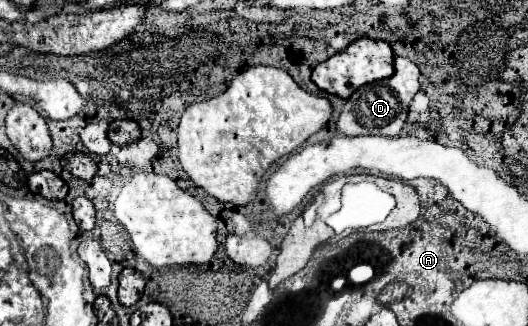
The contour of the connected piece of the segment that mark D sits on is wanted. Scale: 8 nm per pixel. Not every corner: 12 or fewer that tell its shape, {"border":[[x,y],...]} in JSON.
{"border":[[394,59],[394,75],[356,89],[336,129],[344,135],[402,131],[420,69]]}

